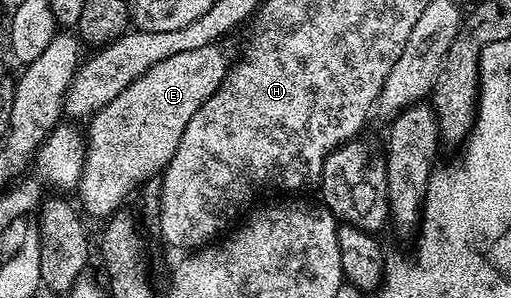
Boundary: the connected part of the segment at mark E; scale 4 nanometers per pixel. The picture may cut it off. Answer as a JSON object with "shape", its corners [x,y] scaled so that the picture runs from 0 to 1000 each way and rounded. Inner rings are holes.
{"shape":[[[419,148],[327,188],[327,201],[303,215],[286,248],[272,255],[272,268],[241,295],[241,309],[233,309],[217,349],[172,399],[166,544],[159,554],[155,628],[157,701],[168,721],[174,715],[205,732],[235,708],[247,688],[245,661],[260,634],[266,641],[292,601],[305,601],[331,554],[350,497],[350,470],[358,470],[358,440],[366,433],[366,416],[374,416],[374,389],[382,389],[393,352],[440,279],[440,255],[452,232],[452,208],[440,198],[440,181],[429,158],[431,151]]]}

